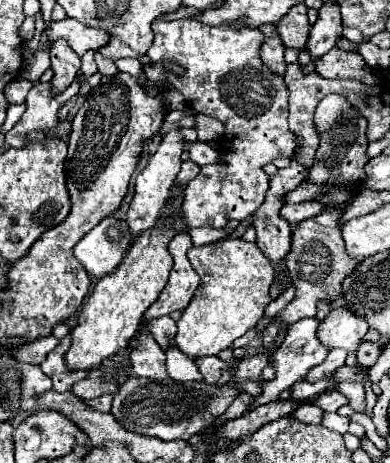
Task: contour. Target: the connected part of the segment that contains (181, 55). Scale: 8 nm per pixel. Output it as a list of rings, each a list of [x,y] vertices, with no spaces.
[[[195,18],[155,20],[151,28],[155,34],[147,52],[151,62],[169,60],[185,66],[183,76],[169,76],[171,86],[185,96],[193,110],[225,124],[225,136],[219,140],[225,164],[203,166],[199,176],[189,182],[183,198],[183,218],[189,228],[225,228],[229,220],[245,220],[263,204],[269,190],[269,176],[261,170],[263,164],[295,152],[295,136],[287,128],[289,90],[283,76],[269,72],[259,56],[265,36],[259,28],[249,28],[245,18],[215,28]]]

